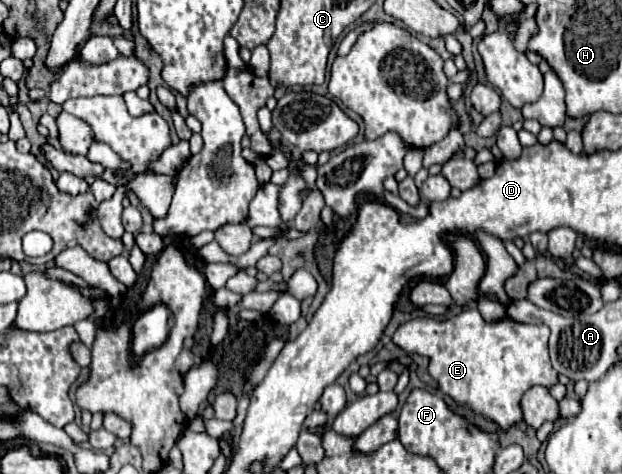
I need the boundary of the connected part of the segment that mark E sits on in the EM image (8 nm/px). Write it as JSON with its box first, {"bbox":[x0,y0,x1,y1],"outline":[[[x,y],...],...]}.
{"bbox":[392,309,558,431],"outline":[[[464,309],[460,315],[450,317],[446,321],[438,321],[432,317],[410,319],[396,329],[392,341],[406,353],[418,353],[422,357],[428,357],[430,377],[438,381],[438,389],[444,395],[448,395],[456,405],[472,409],[474,413],[496,423],[502,431],[508,431],[510,427],[522,421],[520,401],[530,387],[534,385],[552,387],[554,383],[558,383],[558,373],[552,369],[548,357],[548,337],[550,337],[550,329],[546,325],[518,323],[510,317],[488,323],[482,319],[478,309]]]}

